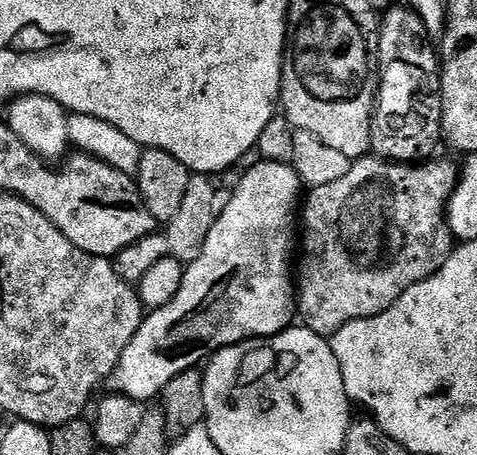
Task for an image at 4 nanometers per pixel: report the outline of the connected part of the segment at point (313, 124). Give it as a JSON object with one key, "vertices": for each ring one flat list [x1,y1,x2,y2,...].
{"vertices":[[283,69,283,78,279,88,282,116,286,117,292,129,309,131,309,135,317,135,321,143,341,151,341,155,358,159,371,153,371,115,375,111,377,95,367,95,357,103,335,103,331,105,327,99,313,101,305,95,297,77,291,75,291,69]]}

